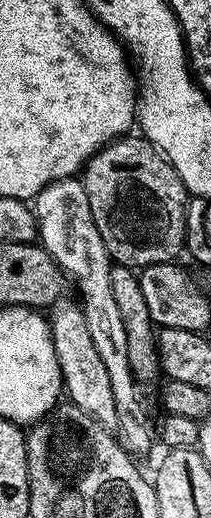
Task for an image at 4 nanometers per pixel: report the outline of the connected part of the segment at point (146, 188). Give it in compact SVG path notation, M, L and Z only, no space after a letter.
M121 136L97 150L82 171L86 197L90 200L90 212L94 212L94 224L102 232L113 263L133 268L143 268L159 262L179 259L180 249L185 249L186 216L190 209L190 195L182 184L172 163L143 136Z

